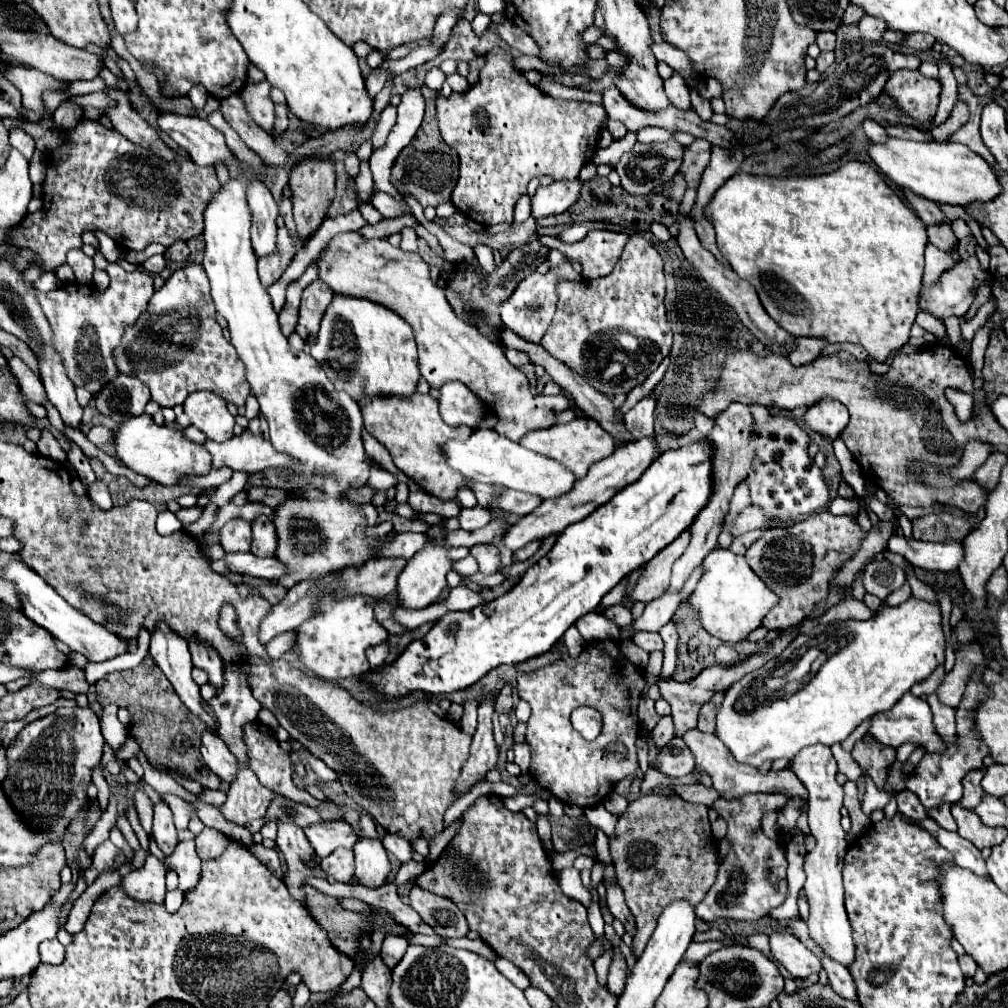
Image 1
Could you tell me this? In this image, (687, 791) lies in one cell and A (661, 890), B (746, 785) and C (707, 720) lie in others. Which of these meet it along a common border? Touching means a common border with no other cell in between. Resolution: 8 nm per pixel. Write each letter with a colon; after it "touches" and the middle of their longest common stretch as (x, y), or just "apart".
A: touches (688, 800)
B: touches (717, 791)
C: apart

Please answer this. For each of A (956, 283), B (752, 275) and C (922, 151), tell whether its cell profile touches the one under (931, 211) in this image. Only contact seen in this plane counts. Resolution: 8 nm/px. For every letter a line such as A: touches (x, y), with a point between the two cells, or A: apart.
A: apart
B: touches (917, 214)
C: touches (919, 194)

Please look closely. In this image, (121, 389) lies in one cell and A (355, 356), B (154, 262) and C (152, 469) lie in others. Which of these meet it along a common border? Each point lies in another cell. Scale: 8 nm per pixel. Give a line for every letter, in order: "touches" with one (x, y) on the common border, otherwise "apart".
A: apart
B: apart
C: touches (133, 416)

